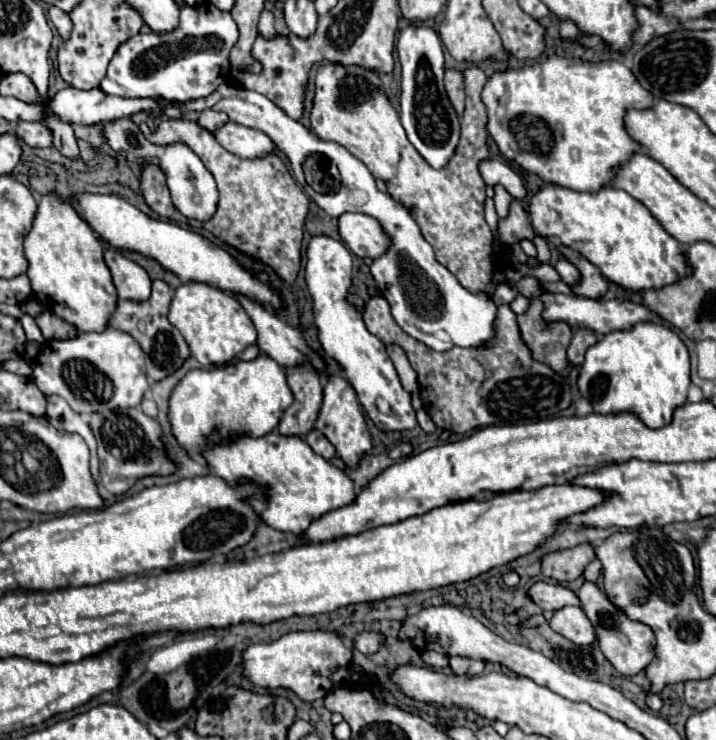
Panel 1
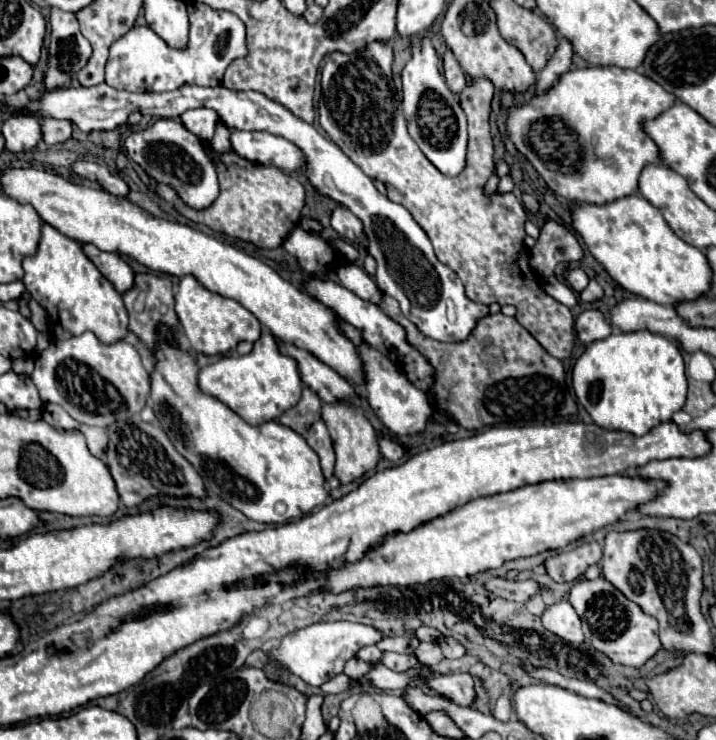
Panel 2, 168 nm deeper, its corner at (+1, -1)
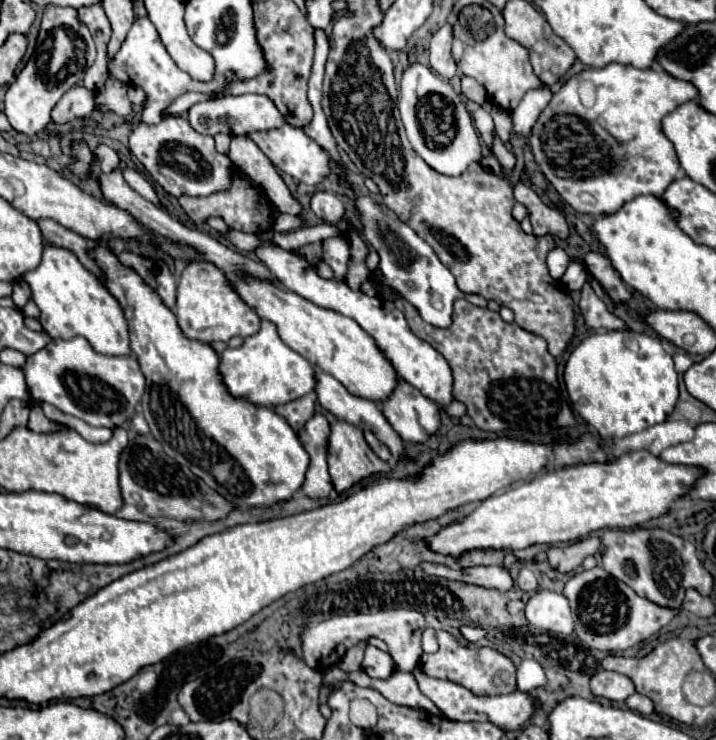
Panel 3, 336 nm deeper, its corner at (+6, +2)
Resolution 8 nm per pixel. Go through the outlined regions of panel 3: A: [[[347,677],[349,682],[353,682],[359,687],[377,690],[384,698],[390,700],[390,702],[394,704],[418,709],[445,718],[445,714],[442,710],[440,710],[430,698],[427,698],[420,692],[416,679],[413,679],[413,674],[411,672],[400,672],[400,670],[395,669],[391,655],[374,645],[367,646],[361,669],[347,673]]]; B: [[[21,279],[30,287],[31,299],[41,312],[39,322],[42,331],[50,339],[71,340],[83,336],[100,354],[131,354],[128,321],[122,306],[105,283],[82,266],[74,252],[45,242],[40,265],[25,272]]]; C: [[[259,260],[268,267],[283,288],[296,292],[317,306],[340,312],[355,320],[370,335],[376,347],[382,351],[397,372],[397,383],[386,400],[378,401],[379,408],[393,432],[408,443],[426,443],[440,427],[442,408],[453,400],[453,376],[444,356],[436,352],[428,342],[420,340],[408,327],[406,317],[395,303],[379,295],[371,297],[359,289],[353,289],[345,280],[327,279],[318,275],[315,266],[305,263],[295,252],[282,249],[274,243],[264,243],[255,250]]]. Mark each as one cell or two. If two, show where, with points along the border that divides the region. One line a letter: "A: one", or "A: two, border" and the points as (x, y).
A: two, border (360, 669), (363, 669), (372, 677), (379, 678), (385, 678), (395, 670)
B: one
C: two, border (398, 376), (405, 379), (441, 408)

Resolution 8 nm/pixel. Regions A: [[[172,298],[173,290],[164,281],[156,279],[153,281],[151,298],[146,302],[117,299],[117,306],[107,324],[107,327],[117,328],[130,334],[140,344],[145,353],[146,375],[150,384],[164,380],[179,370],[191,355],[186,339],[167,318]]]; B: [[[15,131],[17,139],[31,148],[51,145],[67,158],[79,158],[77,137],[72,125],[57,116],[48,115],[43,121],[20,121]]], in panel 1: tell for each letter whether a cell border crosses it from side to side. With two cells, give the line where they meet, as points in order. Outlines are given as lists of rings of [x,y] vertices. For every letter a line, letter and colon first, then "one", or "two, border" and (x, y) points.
A: one
B: two, border (42, 121), (41, 123), (51, 134), (51, 145)

